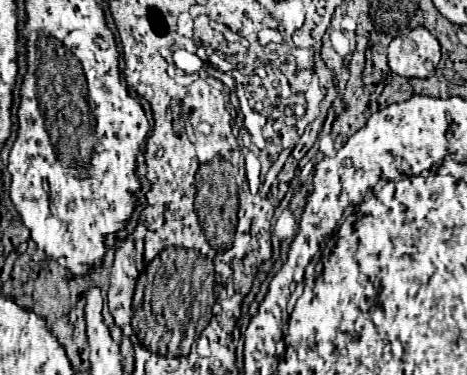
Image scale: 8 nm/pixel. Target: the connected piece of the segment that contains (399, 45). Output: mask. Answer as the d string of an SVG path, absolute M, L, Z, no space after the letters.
M415 27L389 45L389 67L401 77L429 77L435 73L439 59L439 41L425 27Z

